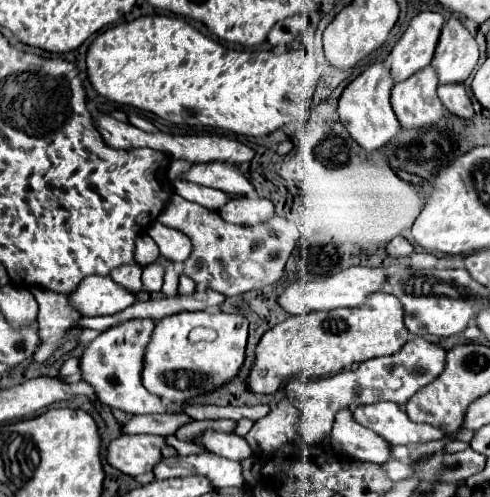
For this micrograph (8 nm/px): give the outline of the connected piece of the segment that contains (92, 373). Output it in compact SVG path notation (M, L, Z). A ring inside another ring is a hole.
M132 319L132 321L106 329L82 351L82 361L80 361L82 379L88 385L92 385L98 401L106 403L112 409L120 409L132 415L168 413L168 407L162 405L160 397L154 397L152 393L148 393L140 379L142 349L146 347L146 341L150 339L152 329L154 329L154 321Z

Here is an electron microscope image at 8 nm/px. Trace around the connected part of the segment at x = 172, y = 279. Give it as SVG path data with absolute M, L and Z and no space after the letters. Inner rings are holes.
M158 259L158 263L162 263L166 267L166 277L164 277L164 295L166 297L174 297L178 295L178 275L174 273L172 261L168 259Z

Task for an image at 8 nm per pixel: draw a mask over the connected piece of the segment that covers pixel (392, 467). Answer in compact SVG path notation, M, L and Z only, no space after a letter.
M390 459L386 463L386 473L390 473L390 479L392 481L400 481L400 479L406 479L410 477L414 471L414 467L410 467L408 463L402 463L402 461L396 461L396 459Z

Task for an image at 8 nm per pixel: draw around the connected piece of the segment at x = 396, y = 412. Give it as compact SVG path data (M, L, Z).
M380 401L374 405L360 405L354 409L354 419L390 441L392 445L416 445L432 439L444 439L452 437L458 441L468 443L474 435L474 431L468 429L458 429L454 433L446 433L444 429L438 429L428 423L414 423L408 419L406 411L400 409L392 401Z

